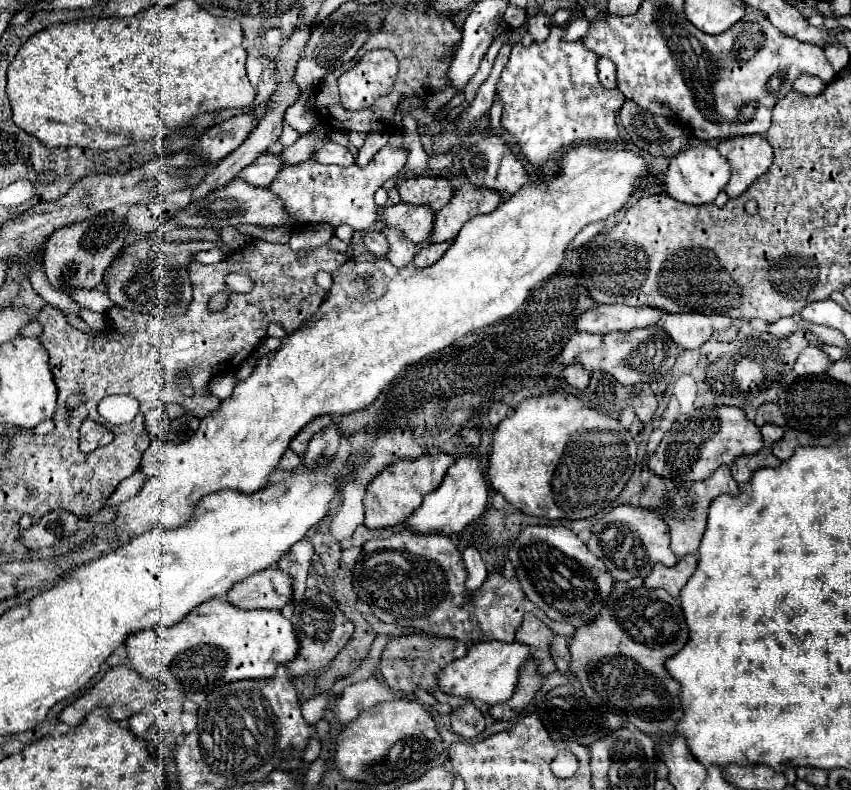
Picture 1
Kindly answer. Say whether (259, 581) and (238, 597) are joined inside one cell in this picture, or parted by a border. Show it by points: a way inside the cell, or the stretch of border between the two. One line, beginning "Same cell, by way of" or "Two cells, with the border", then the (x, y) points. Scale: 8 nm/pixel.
Same cell, by way of (250, 586)

